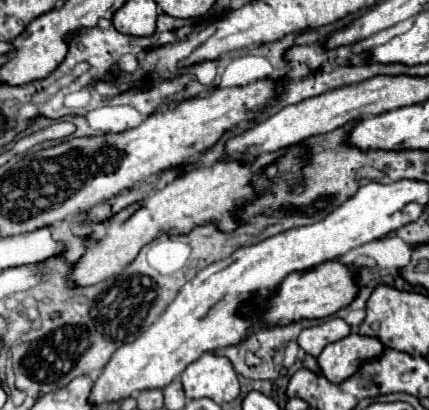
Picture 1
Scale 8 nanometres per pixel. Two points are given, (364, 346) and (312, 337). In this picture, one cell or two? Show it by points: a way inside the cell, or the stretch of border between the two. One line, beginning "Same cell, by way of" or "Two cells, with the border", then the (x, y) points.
Two cells, with the border (315, 358), (320, 355), (322, 349), (328, 343), (339, 341), (352, 333)

